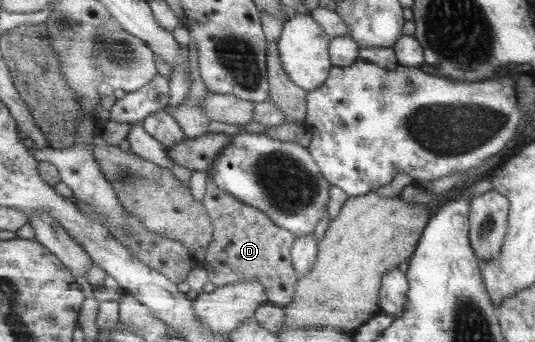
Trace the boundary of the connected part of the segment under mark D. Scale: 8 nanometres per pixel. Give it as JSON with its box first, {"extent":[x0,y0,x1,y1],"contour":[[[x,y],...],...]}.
{"extent":[201,176,297,307],"contour":[[[206,176],[205,195],[201,201],[212,225],[212,240],[206,247],[202,268],[215,287],[235,282],[261,282],[267,301],[279,307],[289,304],[295,295],[297,277],[290,256],[294,235],[274,226],[261,210],[247,206],[219,190]]]}

